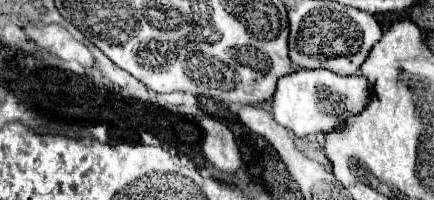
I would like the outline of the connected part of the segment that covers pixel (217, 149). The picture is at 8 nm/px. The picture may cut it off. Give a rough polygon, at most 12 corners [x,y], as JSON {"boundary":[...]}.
{"boundary":[[200,121],[204,158],[222,172],[236,172],[242,158],[230,128]]}

